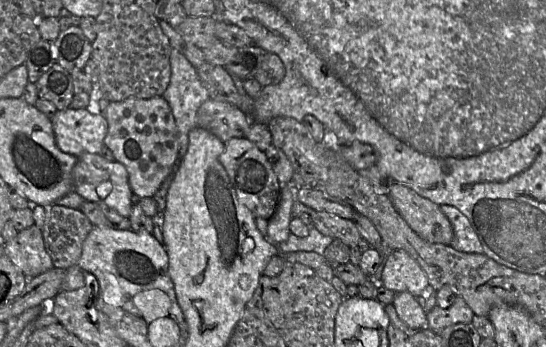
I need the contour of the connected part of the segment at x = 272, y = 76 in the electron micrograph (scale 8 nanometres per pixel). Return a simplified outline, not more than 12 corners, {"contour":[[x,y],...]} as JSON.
{"contour":[[257,45],[239,48],[223,67],[263,87],[285,76],[279,56]]}

